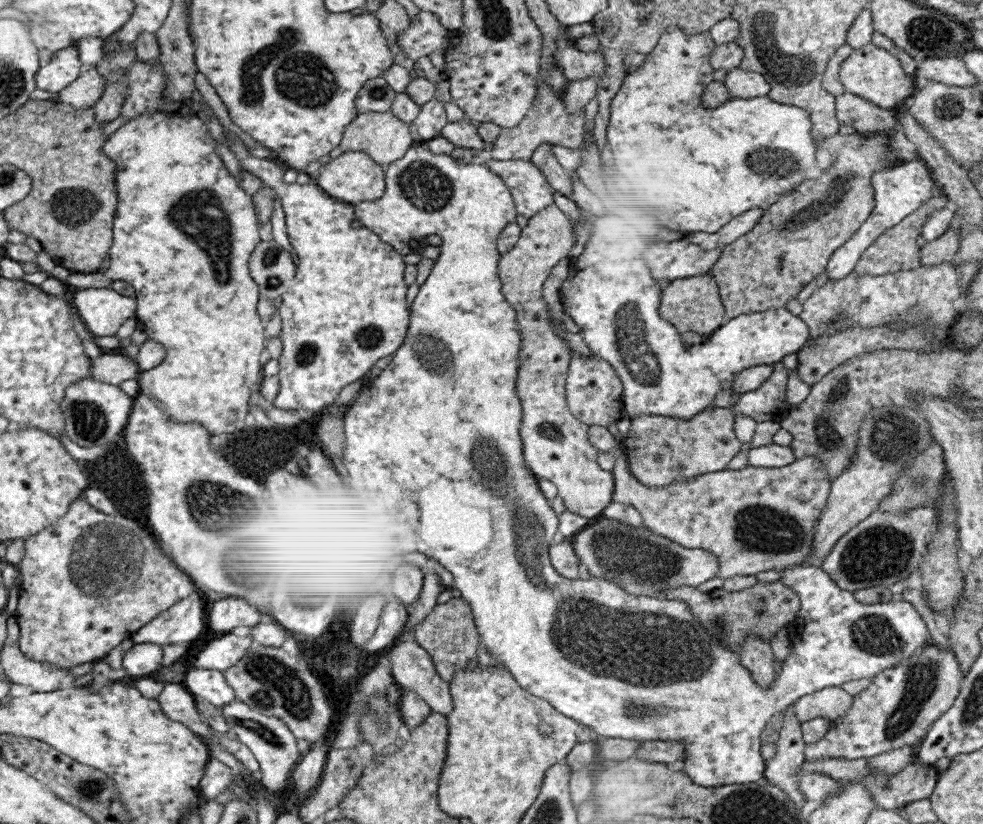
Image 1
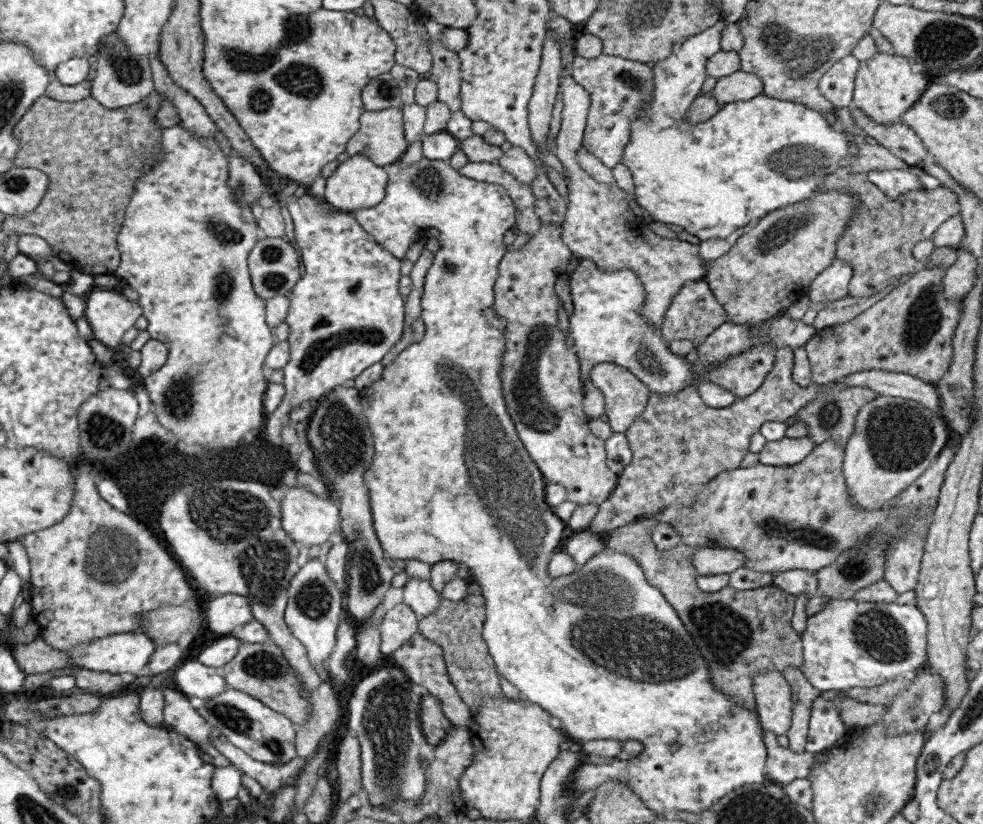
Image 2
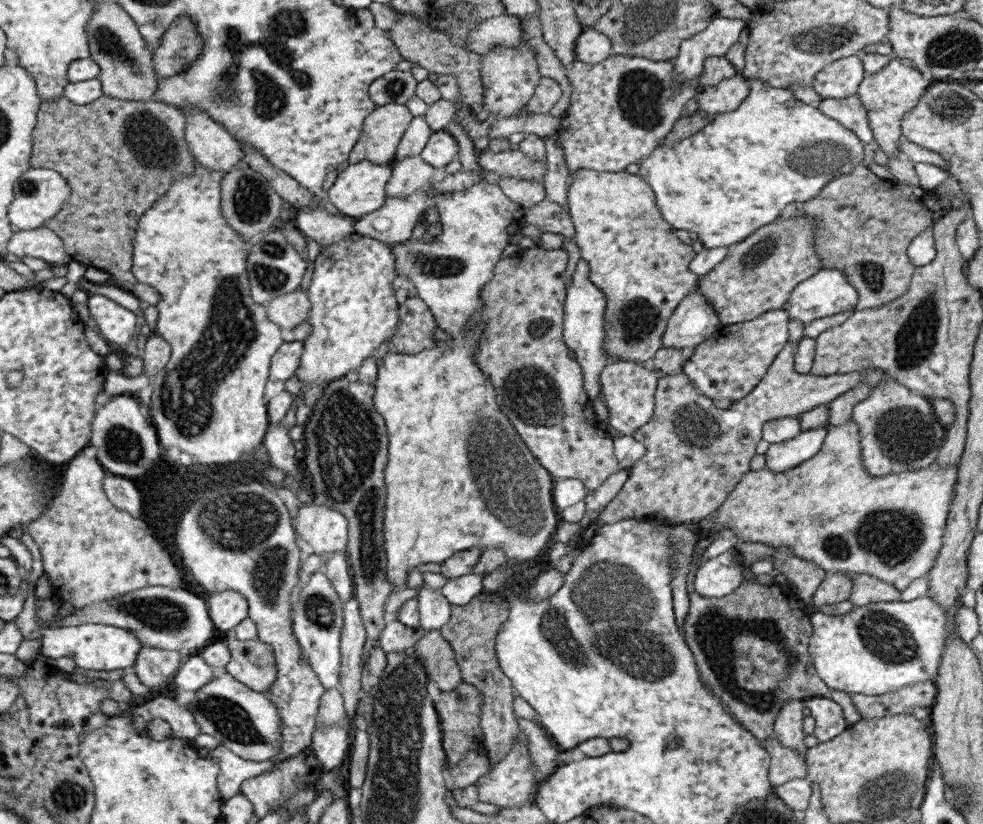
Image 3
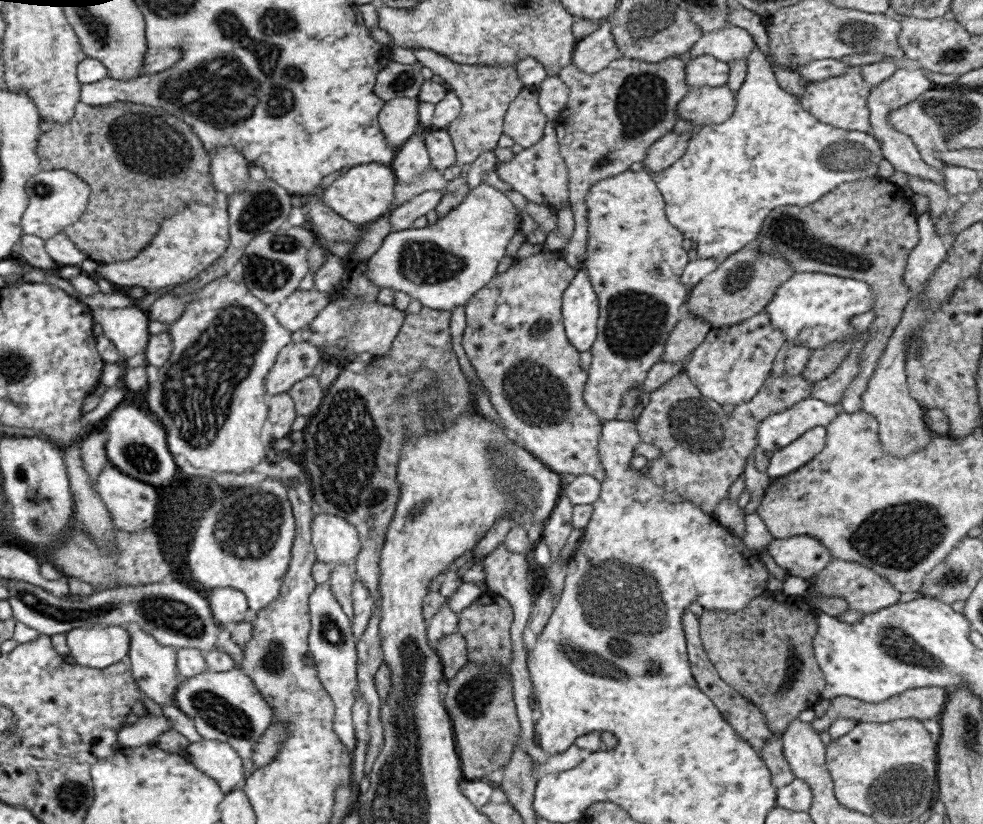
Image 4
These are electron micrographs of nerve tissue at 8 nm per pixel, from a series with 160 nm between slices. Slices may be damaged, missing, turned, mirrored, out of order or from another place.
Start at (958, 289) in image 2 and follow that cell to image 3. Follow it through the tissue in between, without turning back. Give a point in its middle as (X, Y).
(980, 272)

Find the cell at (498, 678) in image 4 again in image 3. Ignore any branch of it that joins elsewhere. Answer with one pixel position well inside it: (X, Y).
(460, 710)

